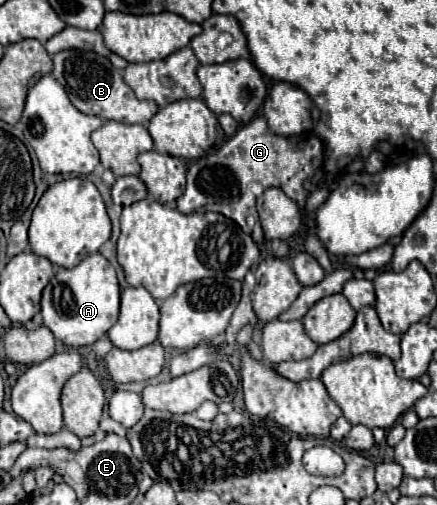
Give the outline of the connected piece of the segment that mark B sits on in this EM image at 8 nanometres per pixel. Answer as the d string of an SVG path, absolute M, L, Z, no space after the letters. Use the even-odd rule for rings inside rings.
M60 51L54 57L54 77L68 93L72 105L86 113L86 115L98 115L108 121L118 123L140 123L146 125L156 115L158 105L154 101L140 101L136 99L134 91L124 83L120 71L112 67L112 63L106 57L96 55L94 51Z

